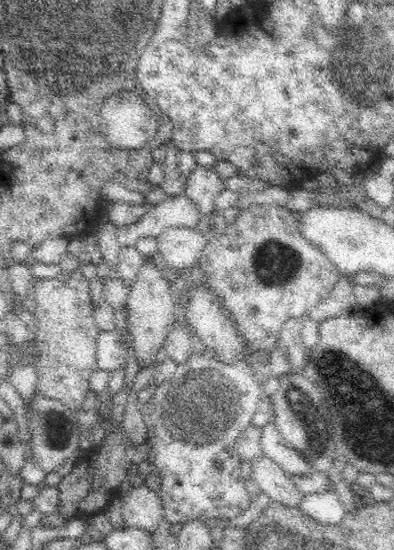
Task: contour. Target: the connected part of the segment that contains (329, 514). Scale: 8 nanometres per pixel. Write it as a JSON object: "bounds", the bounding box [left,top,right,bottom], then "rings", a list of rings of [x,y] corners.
{"bounds":[300,492,348,526],"rings":[[[322,492],[303,496],[300,511],[317,523],[338,526],[348,516],[345,506],[337,494]]]}

